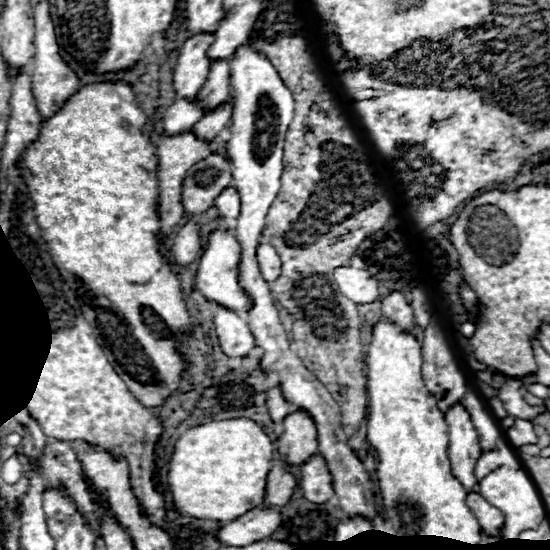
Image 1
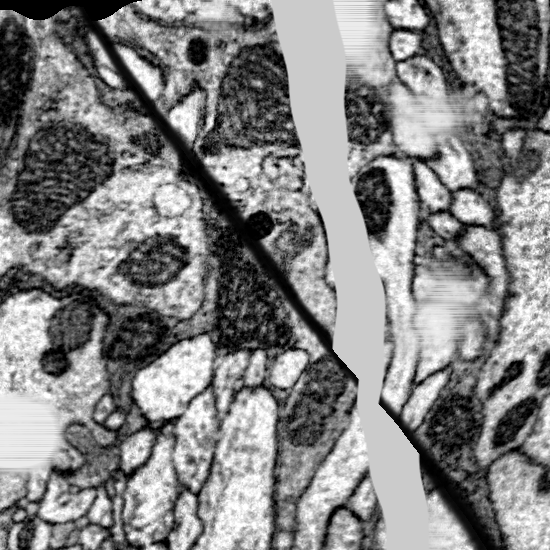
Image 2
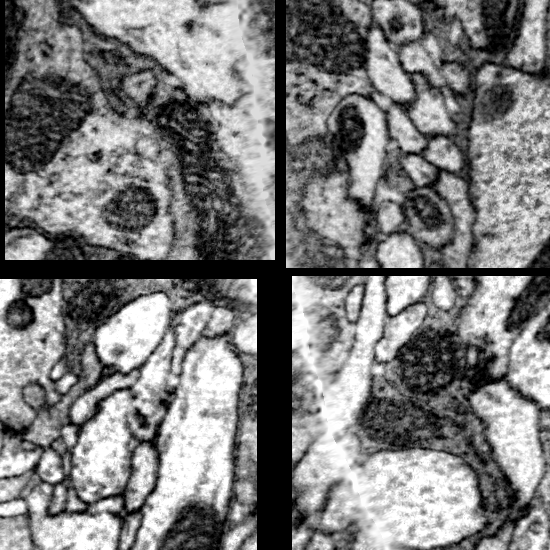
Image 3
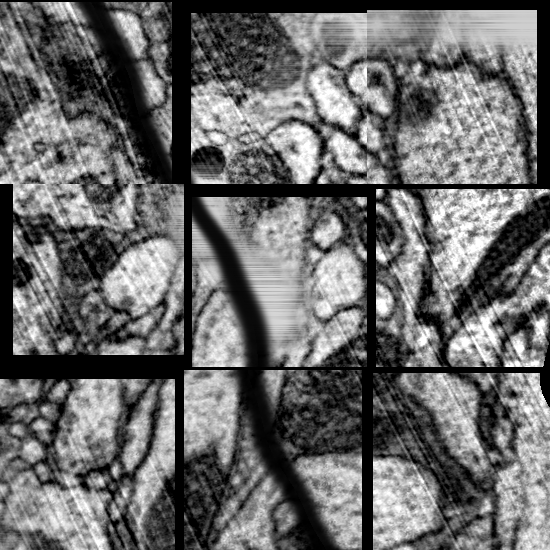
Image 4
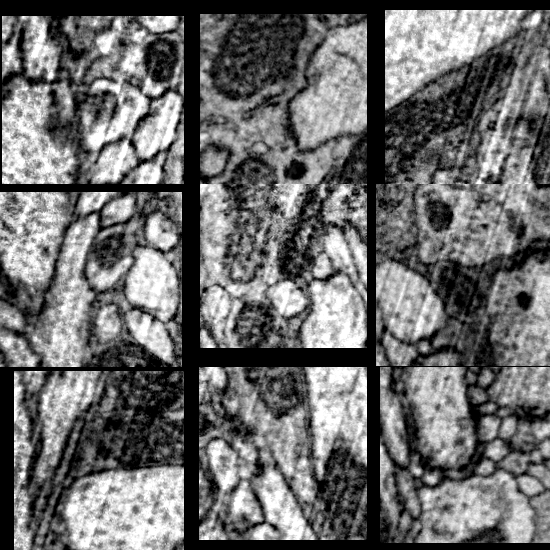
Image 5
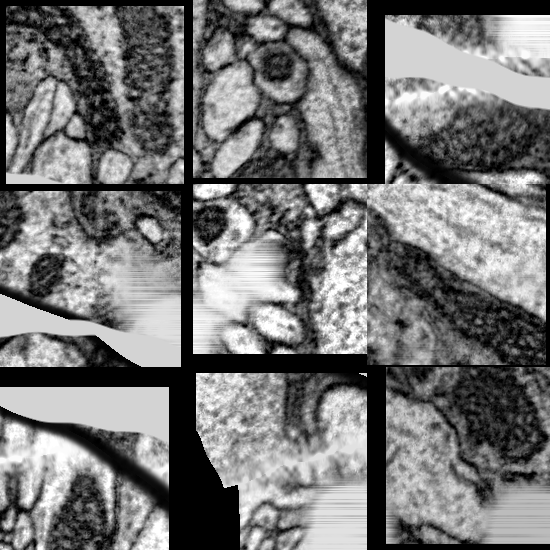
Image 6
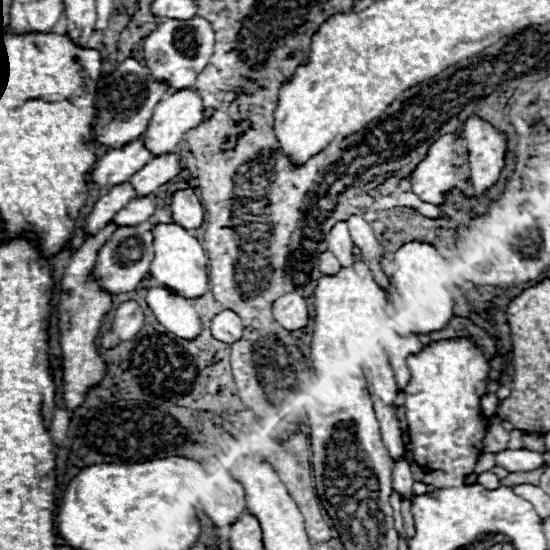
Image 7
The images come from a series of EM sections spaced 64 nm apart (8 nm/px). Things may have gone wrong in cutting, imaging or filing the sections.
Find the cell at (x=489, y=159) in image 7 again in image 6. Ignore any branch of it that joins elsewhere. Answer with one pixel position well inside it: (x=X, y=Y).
(x=149, y=227)

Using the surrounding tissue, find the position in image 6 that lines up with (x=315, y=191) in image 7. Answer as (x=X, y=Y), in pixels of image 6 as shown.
(x=91, y=43)

